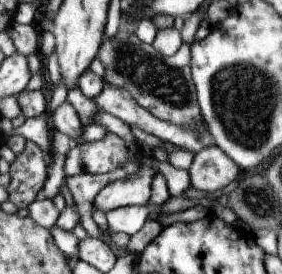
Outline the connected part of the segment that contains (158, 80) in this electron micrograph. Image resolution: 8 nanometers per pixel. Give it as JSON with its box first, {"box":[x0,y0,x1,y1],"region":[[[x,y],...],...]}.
{"box":[98,31,213,147],"region":[[[116,31],[114,37],[103,38],[103,47],[98,58],[107,67],[104,80],[113,87],[123,87],[131,95],[137,105],[149,111],[153,117],[183,129],[195,129],[201,137],[203,147],[213,146],[212,137],[208,134],[202,121],[196,100],[195,88],[190,75],[189,45],[181,47],[171,56],[159,55],[151,44],[141,43],[131,31]]]}

